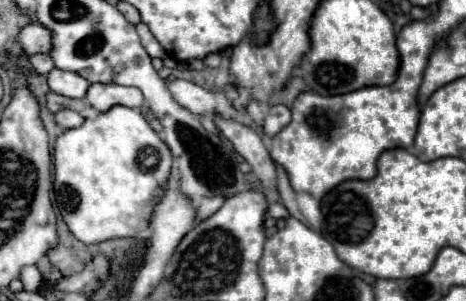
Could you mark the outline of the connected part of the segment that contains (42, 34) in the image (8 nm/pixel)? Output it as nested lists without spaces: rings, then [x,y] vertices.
[[[30,23],[20,31],[18,37],[26,55],[34,53],[50,53],[52,49],[52,31],[42,23]]]

